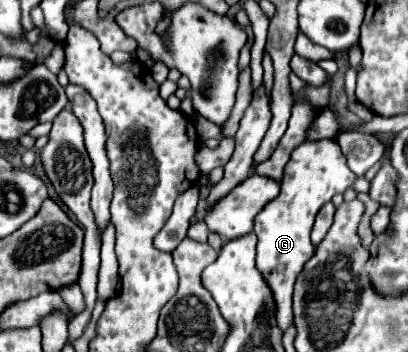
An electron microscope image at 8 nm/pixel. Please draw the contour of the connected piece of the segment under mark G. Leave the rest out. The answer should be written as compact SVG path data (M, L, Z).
M335 139L304 141L292 151L278 197L266 203L254 219L254 233L258 235L256 267L274 295L276 325L280 331L286 331L292 325L294 279L300 273L300 267L314 253L314 245L310 241L314 217L324 203L328 203L336 193L344 193L354 181L356 175L346 165L346 157Z

